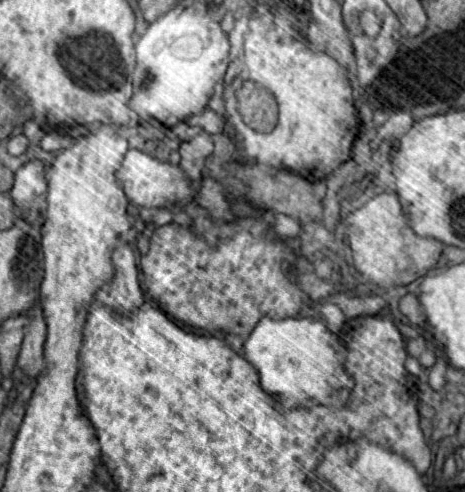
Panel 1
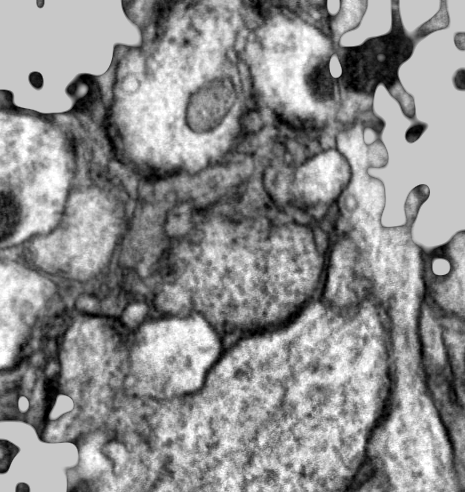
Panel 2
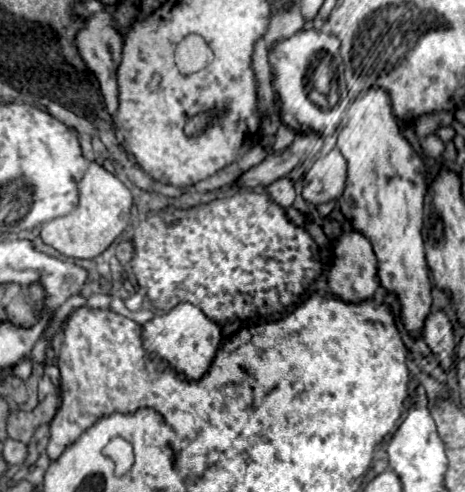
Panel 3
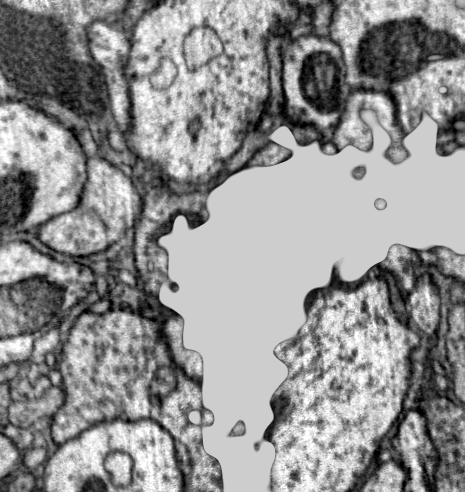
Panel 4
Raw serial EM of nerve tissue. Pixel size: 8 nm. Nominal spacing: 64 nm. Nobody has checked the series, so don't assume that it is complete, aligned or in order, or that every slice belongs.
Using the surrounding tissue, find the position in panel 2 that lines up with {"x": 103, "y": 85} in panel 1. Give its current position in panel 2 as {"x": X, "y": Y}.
{"x": 361, "y": 85}

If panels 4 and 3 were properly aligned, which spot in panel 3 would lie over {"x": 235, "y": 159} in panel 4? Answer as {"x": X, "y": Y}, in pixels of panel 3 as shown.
{"x": 235, "y": 169}

